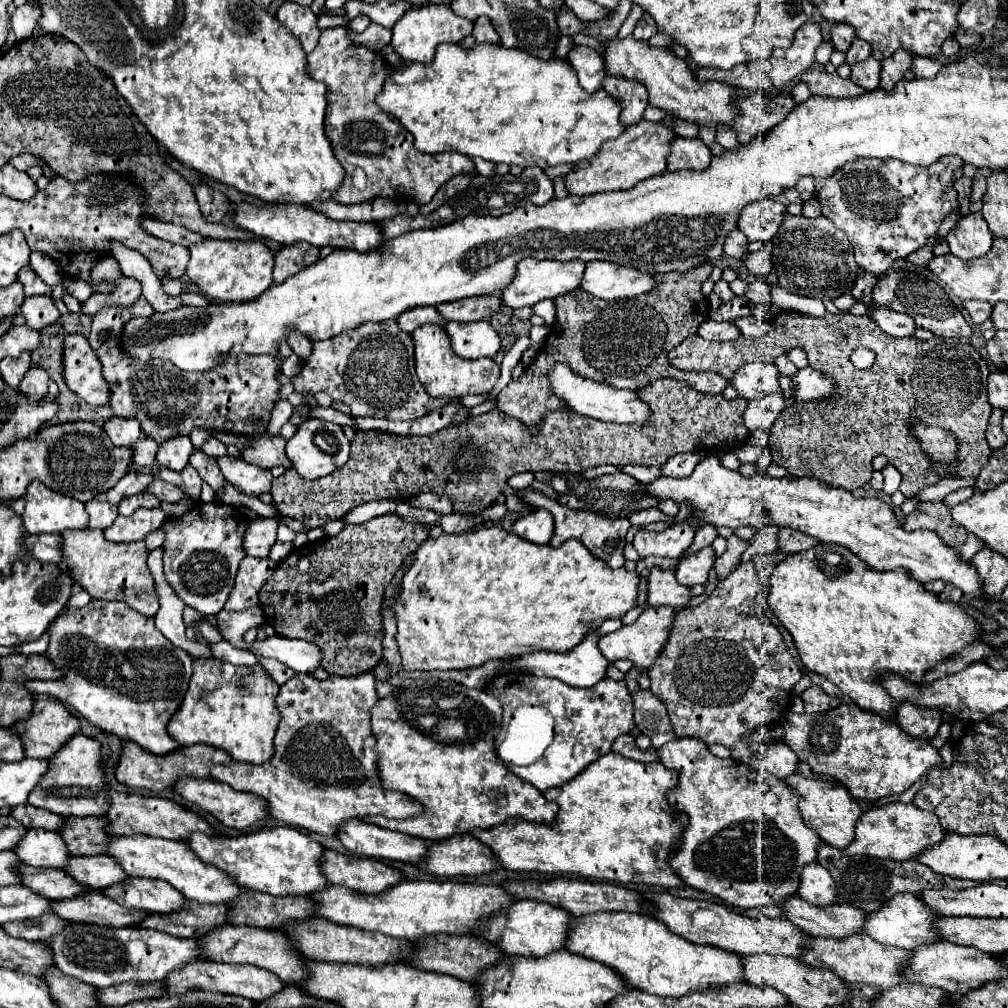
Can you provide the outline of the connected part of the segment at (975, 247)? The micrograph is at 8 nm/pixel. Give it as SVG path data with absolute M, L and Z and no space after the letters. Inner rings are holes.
M970 213L962 217L954 229L948 231L946 241L950 245L950 253L958 259L976 259L990 251L994 235L988 229L982 213Z

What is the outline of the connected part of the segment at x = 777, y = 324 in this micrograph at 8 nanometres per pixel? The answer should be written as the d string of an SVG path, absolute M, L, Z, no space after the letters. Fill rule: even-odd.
M780 311L768 323L770 331L762 337L740 335L734 341L706 341L700 335L686 337L668 353L668 361L682 371L712 371L730 381L736 369L750 361L774 363L776 357L800 347L807 354L810 367L832 375L838 383L832 401L812 405L796 402L772 425L768 442L772 461L784 467L790 477L814 477L822 483L854 491L870 481L872 459L882 453L902 473L902 493L916 497L922 489L940 481L940 463L936 469L914 435L912 421L918 419L920 423L954 433L958 441L954 475L978 479L992 455L984 437L992 407L986 399L990 367L972 345L942 337L928 341L890 337L878 331L878 325L870 317L850 313L814 317L796 311ZM858 347L876 353L872 367L858 369L852 365L850 355Z

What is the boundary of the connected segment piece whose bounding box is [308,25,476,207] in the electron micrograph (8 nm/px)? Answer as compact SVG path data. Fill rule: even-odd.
M350 27L322 29L318 47L308 53L310 75L316 81L324 81L328 87L326 107L326 137L332 141L334 153L346 169L344 185L336 193L336 201L342 205L366 203L376 197L402 197L420 205L430 203L430 169L438 165L438 187L458 173L476 173L474 163L458 153L426 155L414 147L412 133L408 133L400 121L378 109L374 103L376 93L382 89L386 73L392 73L390 65L378 51L356 45L350 39Z

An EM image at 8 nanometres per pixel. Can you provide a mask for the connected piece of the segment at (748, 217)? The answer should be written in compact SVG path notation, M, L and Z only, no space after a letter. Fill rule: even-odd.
M760 199L746 205L738 219L738 229L748 237L748 241L770 241L786 213L786 205L774 199Z

